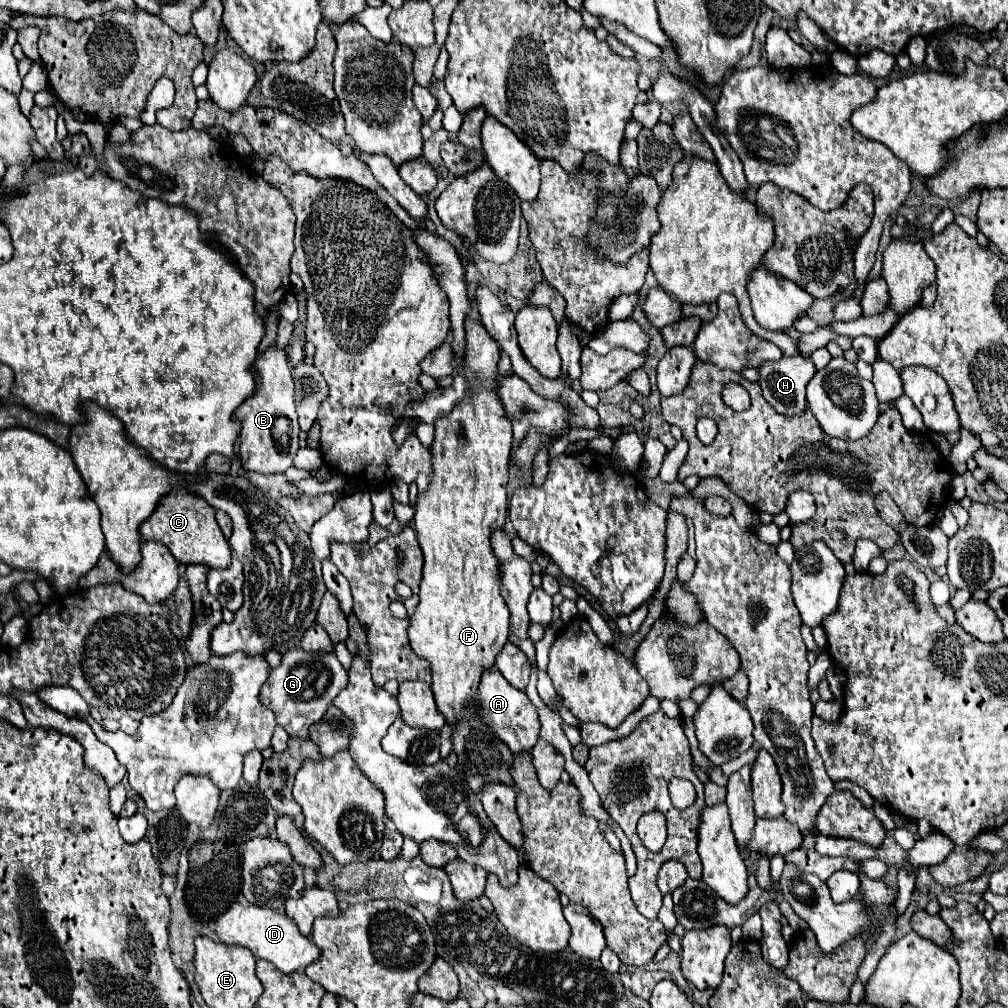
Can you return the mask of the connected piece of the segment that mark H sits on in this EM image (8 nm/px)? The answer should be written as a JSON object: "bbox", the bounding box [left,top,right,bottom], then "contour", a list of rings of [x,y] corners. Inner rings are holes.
{"bbox":[758,356,816,416],"contour":[[[782,356],[776,362],[764,362],[758,368],[762,396],[778,414],[796,416],[806,408],[806,384],[816,374],[810,358]]]}

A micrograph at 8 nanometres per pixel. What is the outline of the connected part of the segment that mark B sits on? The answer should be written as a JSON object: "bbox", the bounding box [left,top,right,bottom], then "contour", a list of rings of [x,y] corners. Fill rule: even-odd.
{"bbox":[236,346,300,474],"contour":[[[270,346],[262,356],[256,358],[254,374],[258,390],[236,410],[236,418],[242,422],[240,430],[242,468],[246,472],[260,472],[260,474],[284,472],[292,466],[292,460],[300,448],[298,446],[300,428],[294,406],[292,368],[286,360],[286,352],[282,348]]]}

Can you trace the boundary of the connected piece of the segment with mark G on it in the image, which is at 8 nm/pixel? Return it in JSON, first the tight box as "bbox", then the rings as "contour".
{"bbox":[262,648,348,738],"contour":[[[292,648],[282,656],[278,668],[270,670],[270,676],[262,688],[262,702],[276,714],[280,726],[286,728],[290,736],[308,738],[310,724],[322,720],[324,712],[344,688],[348,680],[348,672],[338,662],[334,652],[304,652],[302,648]]]}

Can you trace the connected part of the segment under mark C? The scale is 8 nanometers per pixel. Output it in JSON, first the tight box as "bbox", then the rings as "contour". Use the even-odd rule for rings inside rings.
{"bbox":[138,486,230,568],"contour":[[[174,486],[166,496],[162,496],[156,510],[138,530],[144,540],[166,544],[180,564],[206,564],[210,568],[226,568],[230,564],[230,546],[214,518],[214,508],[204,498],[186,492],[182,486]]]}

